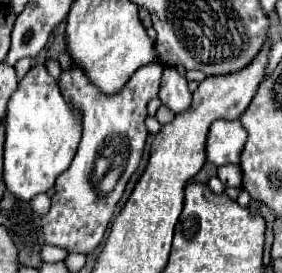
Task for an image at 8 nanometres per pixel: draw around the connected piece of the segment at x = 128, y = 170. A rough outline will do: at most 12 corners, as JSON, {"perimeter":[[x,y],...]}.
{"perimeter":[[78,64],[60,92],[82,140],[42,218],[46,242],[100,244],[148,138],[162,70],[112,96]]}

